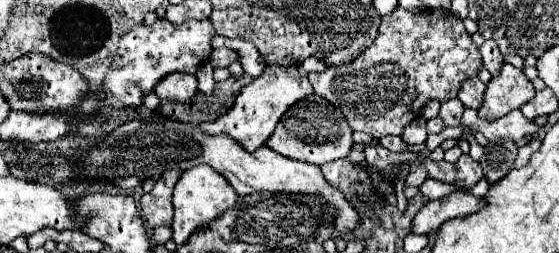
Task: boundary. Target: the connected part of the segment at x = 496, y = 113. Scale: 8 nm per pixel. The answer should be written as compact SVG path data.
M502 64L502 74L492 78L488 82L484 104L478 110L480 118L496 120L506 116L508 112L520 108L522 104L530 102L534 98L534 86L524 76L520 68L514 68L512 64Z

